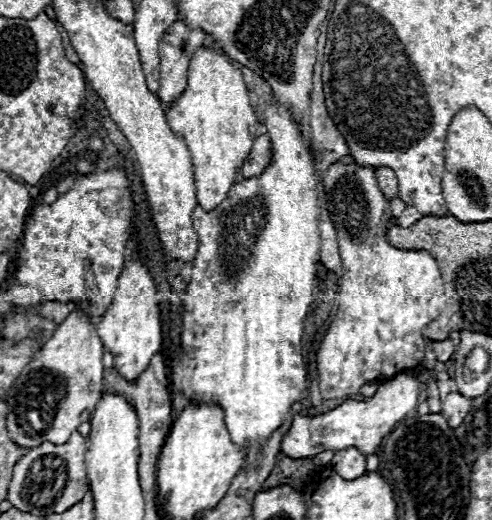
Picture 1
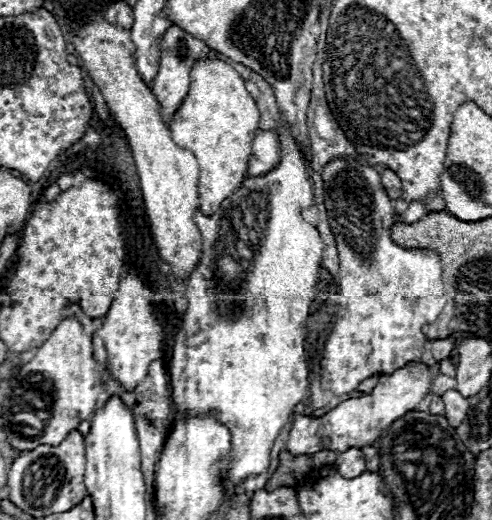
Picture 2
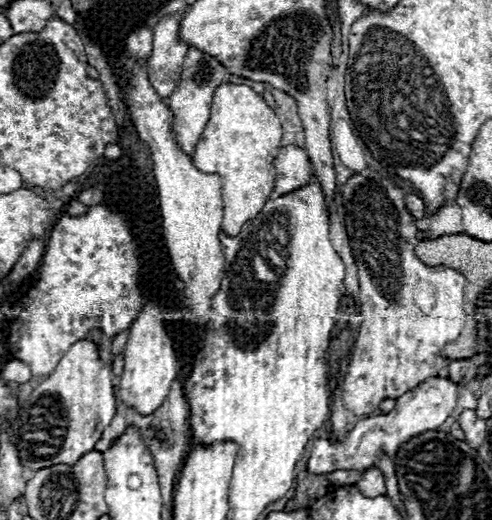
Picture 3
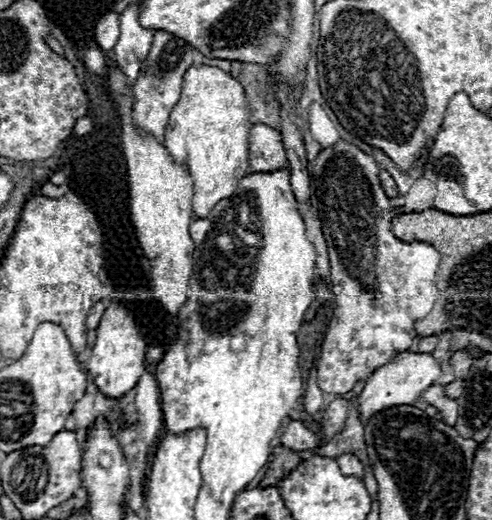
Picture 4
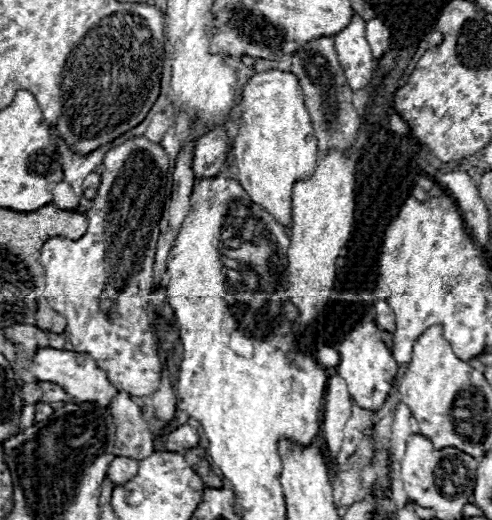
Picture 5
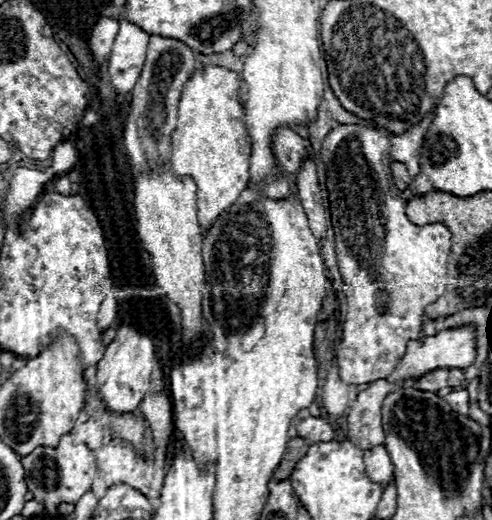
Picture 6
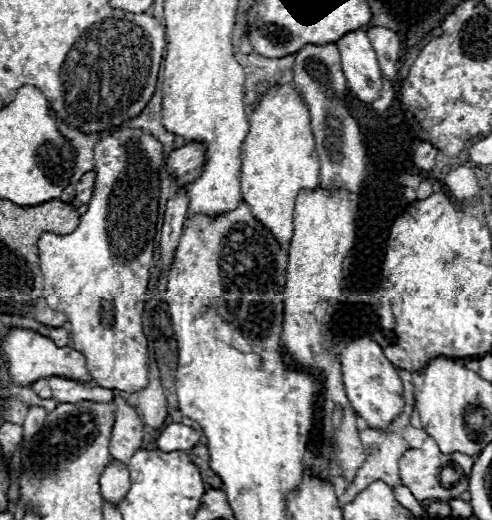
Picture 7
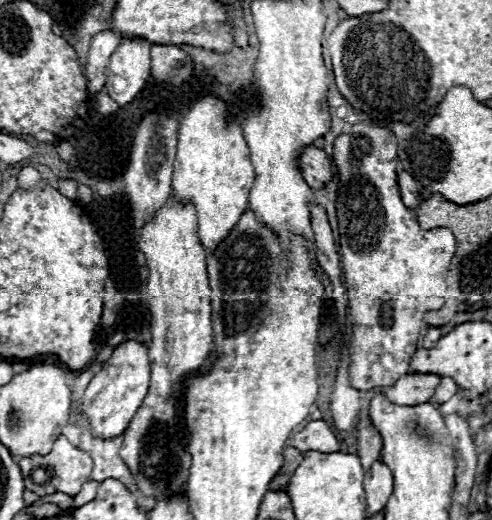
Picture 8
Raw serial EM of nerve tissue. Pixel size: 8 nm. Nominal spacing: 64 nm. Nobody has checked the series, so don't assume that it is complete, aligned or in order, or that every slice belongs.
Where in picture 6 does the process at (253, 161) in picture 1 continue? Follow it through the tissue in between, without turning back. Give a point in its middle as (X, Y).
(290, 152)

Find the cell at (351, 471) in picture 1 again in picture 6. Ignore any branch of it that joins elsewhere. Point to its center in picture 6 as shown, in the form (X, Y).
(379, 467)

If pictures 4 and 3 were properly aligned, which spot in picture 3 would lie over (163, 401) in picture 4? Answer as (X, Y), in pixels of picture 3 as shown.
(191, 422)

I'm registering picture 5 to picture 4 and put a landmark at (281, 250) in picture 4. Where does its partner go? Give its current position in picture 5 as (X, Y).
(201, 251)

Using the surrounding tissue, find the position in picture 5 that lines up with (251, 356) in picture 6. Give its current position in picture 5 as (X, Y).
(242, 363)

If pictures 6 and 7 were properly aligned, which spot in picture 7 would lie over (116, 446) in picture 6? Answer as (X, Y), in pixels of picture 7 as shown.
(379, 449)

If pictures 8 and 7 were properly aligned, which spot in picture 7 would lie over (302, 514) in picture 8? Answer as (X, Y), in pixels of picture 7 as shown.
(189, 514)

